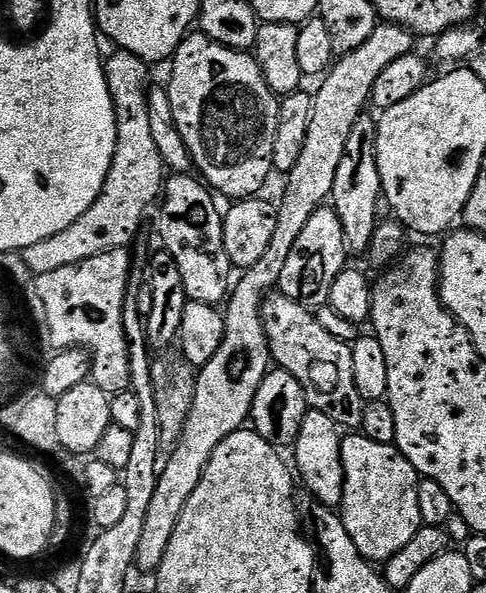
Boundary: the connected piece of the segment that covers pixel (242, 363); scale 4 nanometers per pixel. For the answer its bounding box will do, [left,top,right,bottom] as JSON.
[136,25,413,572]

